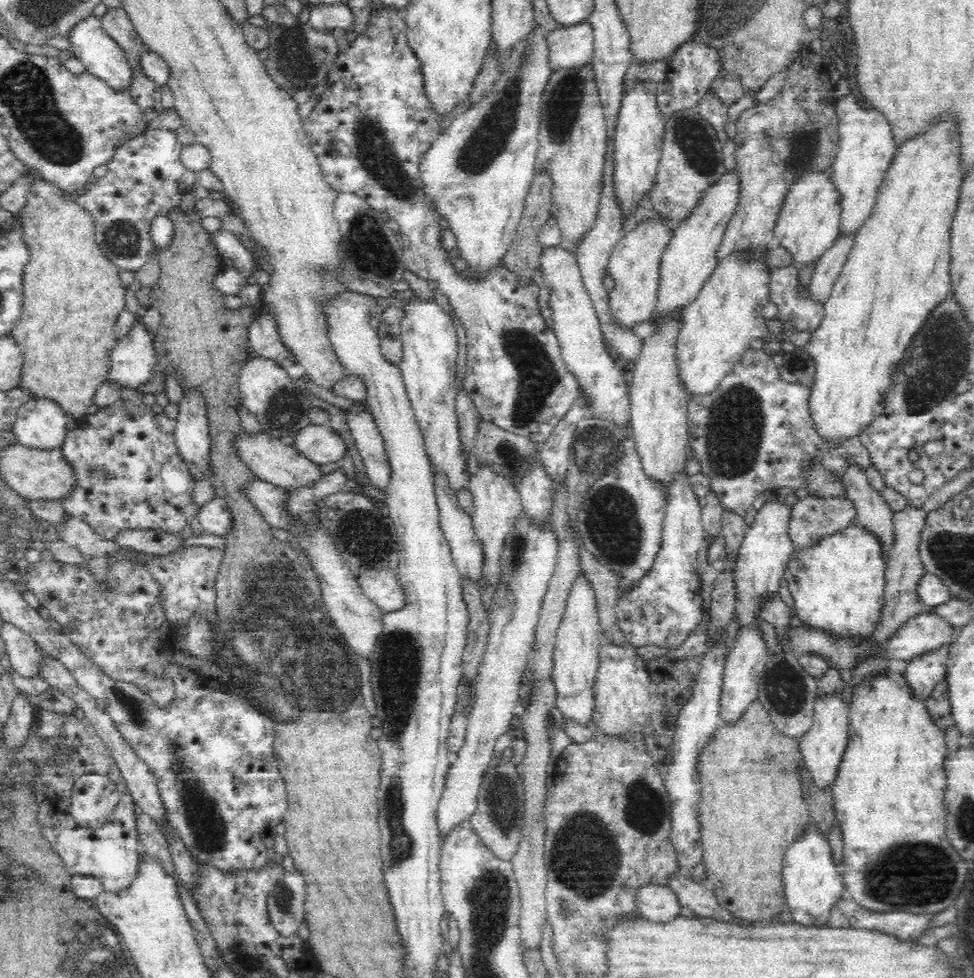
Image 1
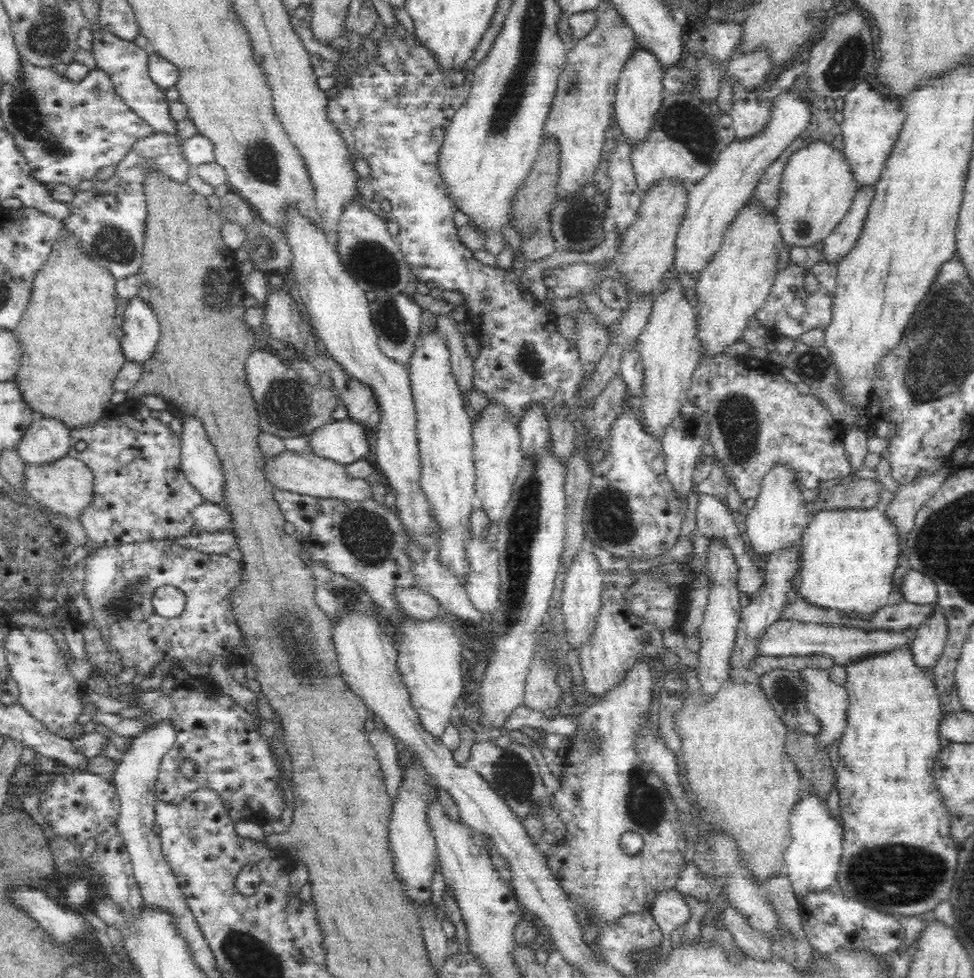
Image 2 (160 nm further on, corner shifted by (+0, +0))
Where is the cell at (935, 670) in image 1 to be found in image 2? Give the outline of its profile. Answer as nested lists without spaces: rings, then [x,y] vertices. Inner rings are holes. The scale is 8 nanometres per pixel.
[[[936,615],[918,625],[918,638],[910,648],[910,657],[922,674],[932,673],[944,652],[949,630],[944,615]]]

